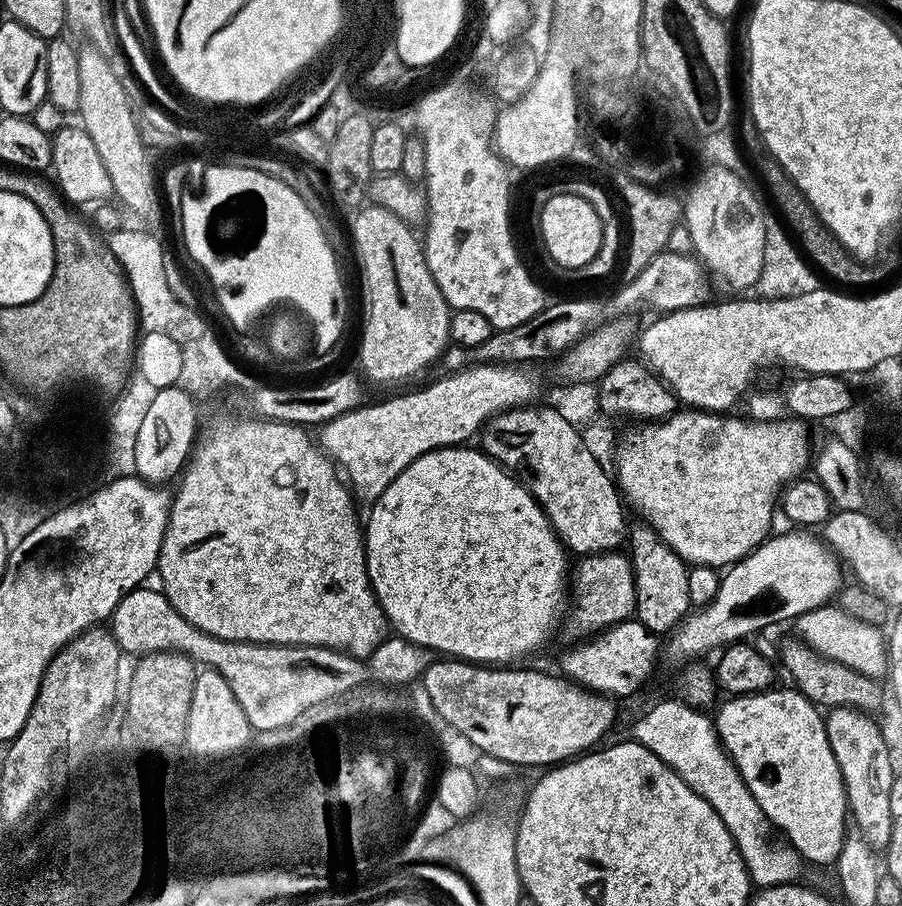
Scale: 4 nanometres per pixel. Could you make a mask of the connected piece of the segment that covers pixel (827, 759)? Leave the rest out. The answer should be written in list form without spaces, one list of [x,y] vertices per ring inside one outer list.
[[[773,687],[766,692],[753,692],[751,696],[734,696],[725,699],[725,704],[721,703],[714,712],[714,723],[716,726],[716,735],[728,757],[732,761],[738,774],[742,774],[742,778],[746,782],[746,786],[750,790],[750,794],[754,794],[754,802],[758,802],[758,806],[762,806],[762,814],[768,819],[769,825],[773,829],[781,828],[789,845],[800,853],[805,861],[813,860],[816,864],[828,864],[839,860],[840,851],[846,839],[846,831],[844,827],[850,824],[850,813],[848,810],[848,795],[844,789],[844,779],[840,773],[838,762],[834,758],[834,750],[830,750],[830,742],[828,735],[824,729],[826,720],[822,715],[821,709],[813,704],[807,696],[803,696],[795,687],[788,688]]]

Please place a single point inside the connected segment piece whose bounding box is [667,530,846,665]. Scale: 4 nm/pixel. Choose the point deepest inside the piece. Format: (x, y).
(786, 576)

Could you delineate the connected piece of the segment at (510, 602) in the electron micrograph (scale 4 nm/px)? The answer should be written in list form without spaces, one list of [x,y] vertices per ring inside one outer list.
[[[453,446],[437,448],[434,452],[422,454],[371,505],[372,513],[366,516],[364,528],[364,556],[368,559],[368,583],[374,590],[376,601],[384,611],[385,621],[396,627],[397,637],[404,637],[409,642],[420,647],[426,647],[432,652],[443,654],[448,658],[466,660],[481,666],[512,666],[524,662],[531,652],[536,652],[552,635],[556,628],[561,627],[566,616],[566,597],[570,592],[569,553],[561,539],[556,535],[556,529],[548,520],[548,515],[540,509],[540,504],[520,483],[519,479],[507,468],[496,463],[491,456],[483,451],[468,448],[472,446]]]

